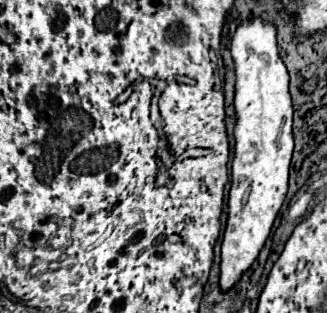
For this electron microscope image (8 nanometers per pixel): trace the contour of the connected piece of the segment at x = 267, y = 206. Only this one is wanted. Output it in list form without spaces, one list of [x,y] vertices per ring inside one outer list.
[[[260,18],[246,20],[238,26],[230,46],[236,66],[236,126],[234,128],[234,160],[232,160],[232,188],[228,198],[228,224],[222,238],[222,264],[220,264],[220,290],[228,292],[242,278],[242,274],[258,258],[266,238],[270,236],[276,214],[288,192],[290,158],[294,150],[292,138],[292,100],[288,92],[288,70],[278,56],[276,26],[264,24]]]

